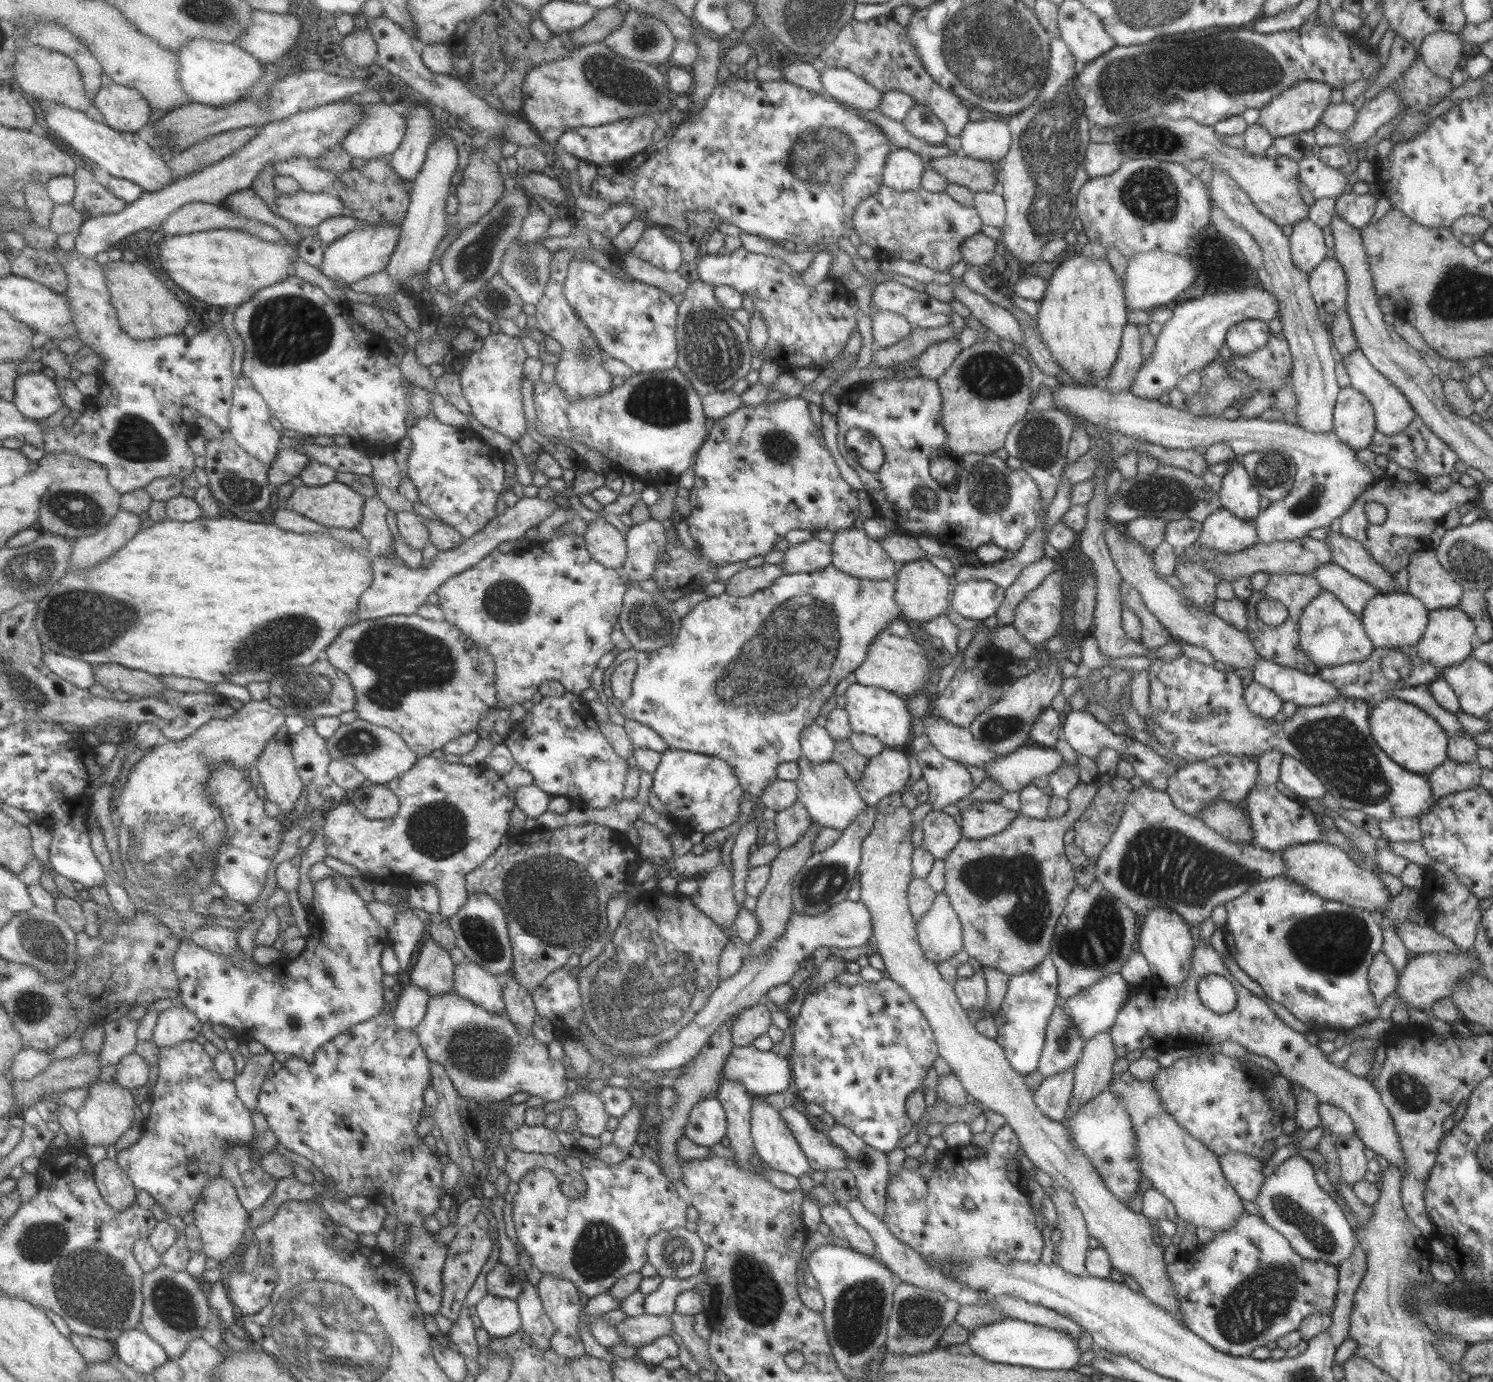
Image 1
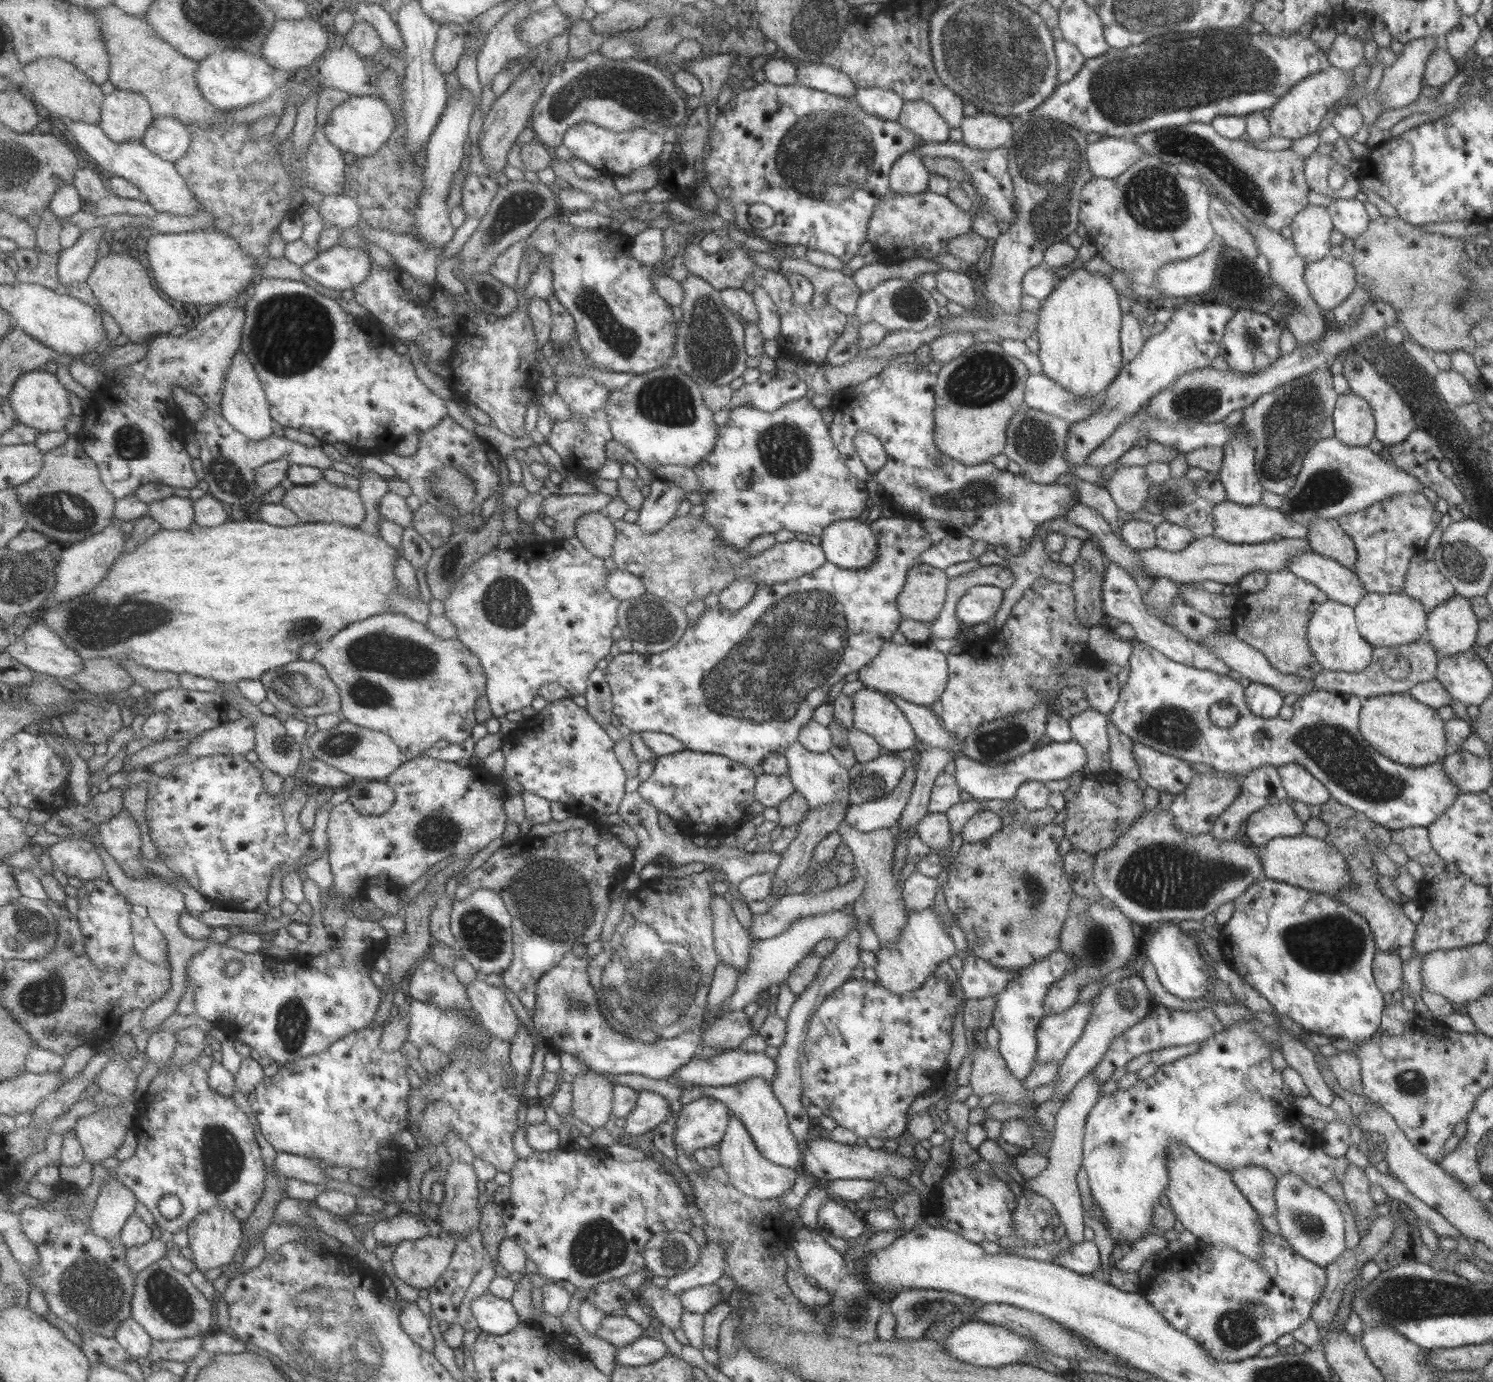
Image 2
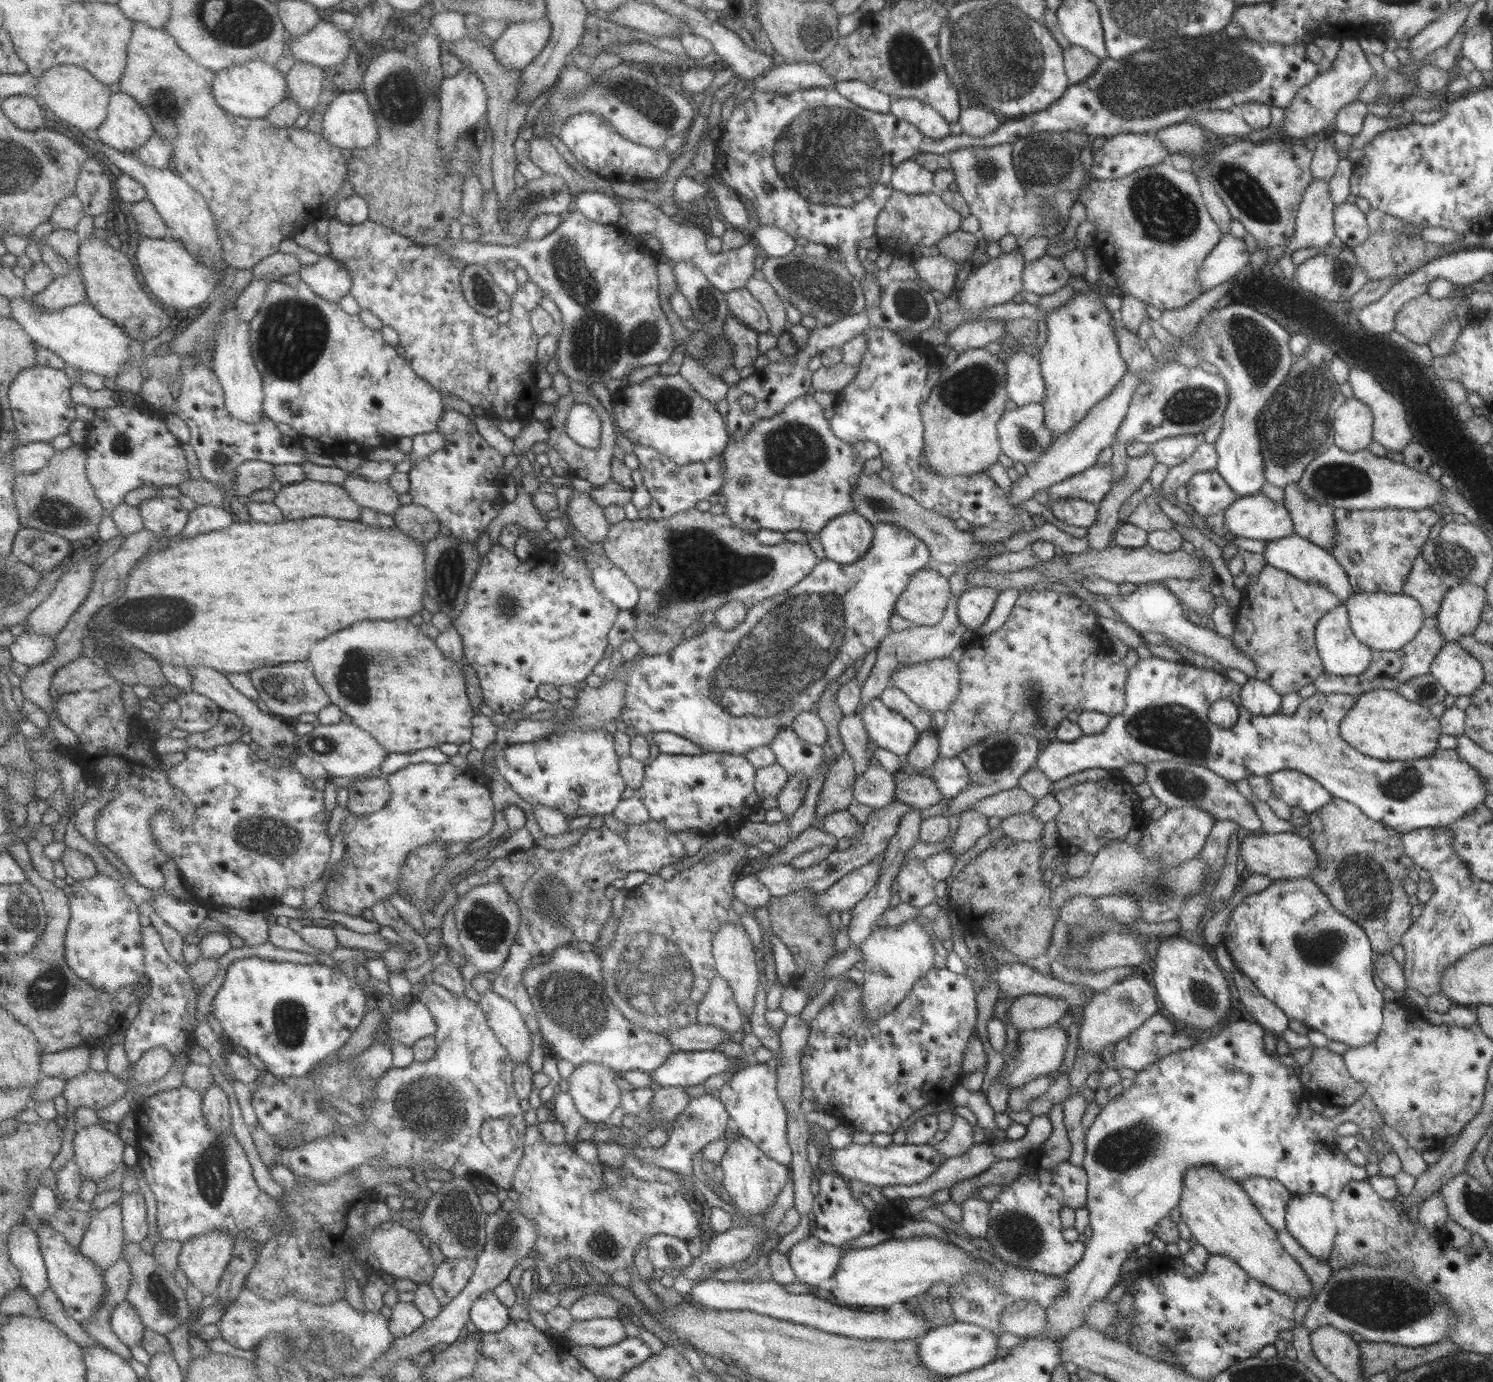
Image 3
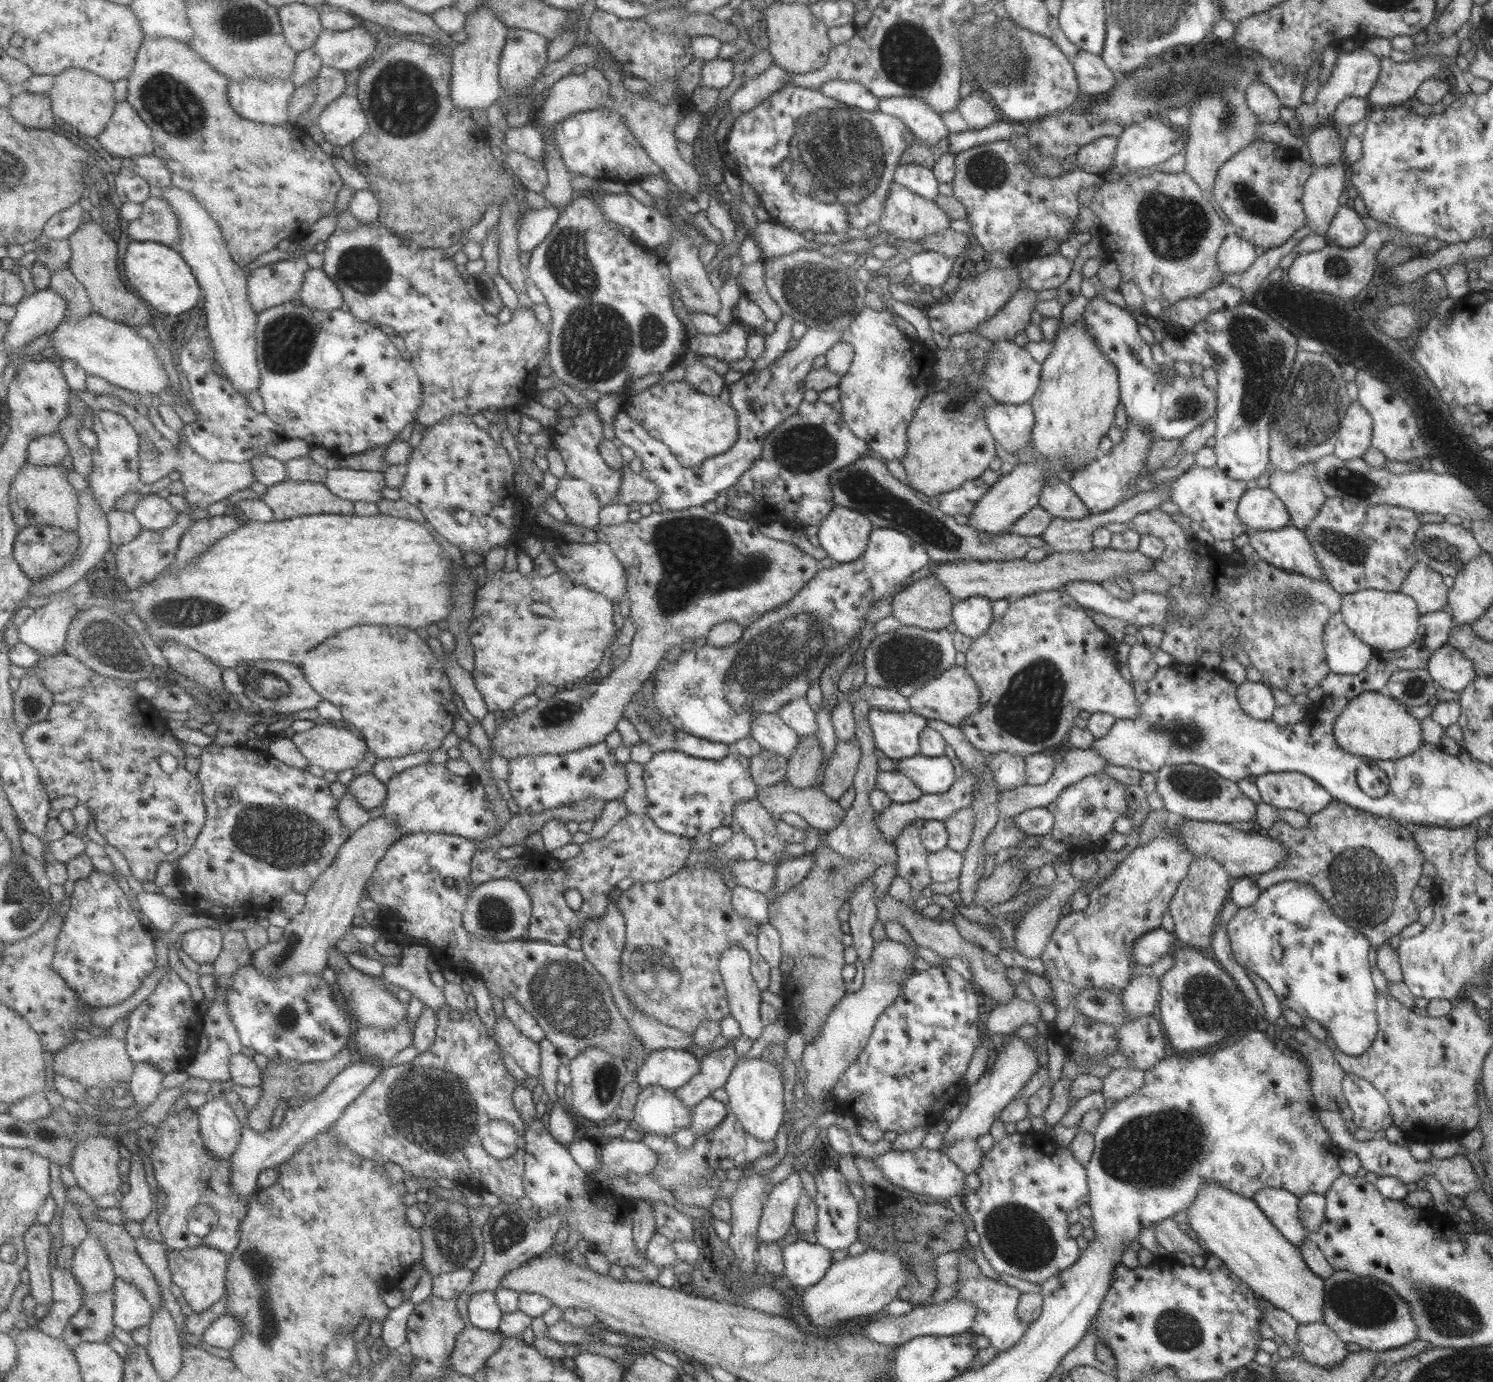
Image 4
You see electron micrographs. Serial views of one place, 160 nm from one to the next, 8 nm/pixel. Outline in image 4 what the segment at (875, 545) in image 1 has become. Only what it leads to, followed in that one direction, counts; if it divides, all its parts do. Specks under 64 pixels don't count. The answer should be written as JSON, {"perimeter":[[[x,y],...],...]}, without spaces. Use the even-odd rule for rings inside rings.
{"perimeter":[[[834,503],[832,509],[820,520],[819,531],[816,535],[819,546],[825,550],[826,556],[833,563],[849,563],[863,554],[869,532],[872,531],[873,527],[869,519],[860,512]]]}

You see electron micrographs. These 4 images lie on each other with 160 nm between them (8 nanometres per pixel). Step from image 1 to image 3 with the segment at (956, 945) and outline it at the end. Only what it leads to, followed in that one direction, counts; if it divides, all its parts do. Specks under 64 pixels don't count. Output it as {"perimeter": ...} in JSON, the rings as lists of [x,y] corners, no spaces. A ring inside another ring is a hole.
{"perimeter":[[[915,919],[904,922],[902,925],[894,927],[879,927],[873,929],[863,942],[860,942],[860,952],[862,953],[863,983],[860,987],[860,1015],[863,1020],[874,1020],[887,1014],[896,1004],[899,1004],[903,997],[912,989],[913,983],[931,967],[933,967],[933,950],[929,936]]]}

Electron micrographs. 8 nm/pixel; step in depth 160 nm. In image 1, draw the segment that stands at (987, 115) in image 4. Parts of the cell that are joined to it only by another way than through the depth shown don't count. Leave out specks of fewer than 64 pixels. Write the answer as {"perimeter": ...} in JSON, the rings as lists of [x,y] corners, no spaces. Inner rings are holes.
{"perimeter":[[[986,115],[980,121],[967,121],[958,137],[963,154],[980,161],[1003,159],[1011,142],[1008,124]]]}

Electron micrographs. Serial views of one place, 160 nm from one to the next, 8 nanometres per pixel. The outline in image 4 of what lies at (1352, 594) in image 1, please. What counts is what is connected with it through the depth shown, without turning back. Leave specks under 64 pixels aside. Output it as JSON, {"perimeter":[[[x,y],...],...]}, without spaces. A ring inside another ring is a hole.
{"perimeter":[[[1287,525],[1279,530],[1249,529],[1246,534],[1248,543],[1257,552],[1259,559],[1270,566],[1313,580],[1324,580],[1308,538],[1301,529]]]}

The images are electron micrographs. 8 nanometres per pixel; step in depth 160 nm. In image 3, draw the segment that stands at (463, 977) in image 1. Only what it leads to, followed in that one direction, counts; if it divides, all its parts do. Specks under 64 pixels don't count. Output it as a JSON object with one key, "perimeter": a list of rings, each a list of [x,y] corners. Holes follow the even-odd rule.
{"perimeter":[[[489,989],[480,995],[479,1004],[501,1047],[505,1048],[513,1062],[527,1064],[531,1054],[530,1030],[515,1005]]]}

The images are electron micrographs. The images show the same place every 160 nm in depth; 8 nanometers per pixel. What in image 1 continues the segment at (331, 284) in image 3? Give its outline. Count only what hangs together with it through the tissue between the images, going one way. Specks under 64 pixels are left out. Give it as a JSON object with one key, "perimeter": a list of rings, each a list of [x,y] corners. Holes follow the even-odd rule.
{"perimeter":[[[386,222],[370,224],[368,228],[358,228],[347,233],[343,238],[326,246],[321,272],[328,279],[343,281],[351,286],[363,278],[387,270],[397,243],[400,241],[401,224]]]}

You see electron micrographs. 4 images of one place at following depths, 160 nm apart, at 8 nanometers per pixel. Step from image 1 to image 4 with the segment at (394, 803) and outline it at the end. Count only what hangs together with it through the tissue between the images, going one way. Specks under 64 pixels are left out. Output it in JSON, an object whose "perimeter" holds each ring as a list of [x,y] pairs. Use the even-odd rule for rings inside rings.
{"perimeter":[[[373,773],[356,775],[348,788],[358,804],[369,811],[385,806],[388,800],[388,786]]]}

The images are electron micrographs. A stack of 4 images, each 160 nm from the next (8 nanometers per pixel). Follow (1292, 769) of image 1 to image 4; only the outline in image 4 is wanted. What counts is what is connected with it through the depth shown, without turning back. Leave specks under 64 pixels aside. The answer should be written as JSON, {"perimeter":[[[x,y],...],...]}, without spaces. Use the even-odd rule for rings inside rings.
{"perimeter":[[[1269,772],[1255,778],[1261,802],[1281,812],[1299,811],[1309,818],[1325,809],[1332,797],[1305,774],[1297,772]]]}

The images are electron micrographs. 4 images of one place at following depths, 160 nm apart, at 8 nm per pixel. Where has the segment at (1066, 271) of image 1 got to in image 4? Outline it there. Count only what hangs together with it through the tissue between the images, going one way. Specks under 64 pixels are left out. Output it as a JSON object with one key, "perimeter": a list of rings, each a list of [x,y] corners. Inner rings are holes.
{"perimeter":[[[1077,320],[1068,327],[1059,322],[1057,335],[1049,355],[1041,364],[1040,379],[1030,402],[1035,422],[1031,428],[1030,444],[1036,454],[1045,460],[1062,458],[1066,464],[1079,471],[1085,468],[1098,455],[1097,446],[1114,424],[1114,413],[1120,403],[1117,370],[1109,359],[1101,355],[1097,345],[1083,327],[1083,321]]]}

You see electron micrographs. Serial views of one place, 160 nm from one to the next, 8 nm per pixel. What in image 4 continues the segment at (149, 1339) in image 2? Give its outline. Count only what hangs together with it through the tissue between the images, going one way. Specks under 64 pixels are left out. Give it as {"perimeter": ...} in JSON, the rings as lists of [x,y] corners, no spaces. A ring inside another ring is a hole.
{"perimeter":[[[118,1278],[114,1285],[114,1322],[119,1329],[132,1333],[153,1322],[153,1307],[135,1284]]]}

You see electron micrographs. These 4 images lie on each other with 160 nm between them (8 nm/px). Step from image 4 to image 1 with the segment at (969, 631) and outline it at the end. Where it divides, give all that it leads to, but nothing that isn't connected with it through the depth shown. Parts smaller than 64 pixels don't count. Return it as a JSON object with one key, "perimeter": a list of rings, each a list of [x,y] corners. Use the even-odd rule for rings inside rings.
{"perimeter":[[[968,580],[956,584],[949,609],[967,619],[968,624],[980,623],[995,613],[1004,599],[1004,588],[987,580]]]}

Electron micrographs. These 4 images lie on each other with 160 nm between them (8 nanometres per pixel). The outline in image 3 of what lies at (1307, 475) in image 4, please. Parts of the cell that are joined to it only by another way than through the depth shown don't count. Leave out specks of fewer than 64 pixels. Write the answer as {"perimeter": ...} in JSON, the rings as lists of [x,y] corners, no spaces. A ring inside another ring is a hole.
{"perimeter":[[[1289,483],[1282,489],[1282,504],[1290,514],[1294,534],[1328,550],[1335,534],[1333,508],[1310,501],[1298,489],[1297,483]]]}

